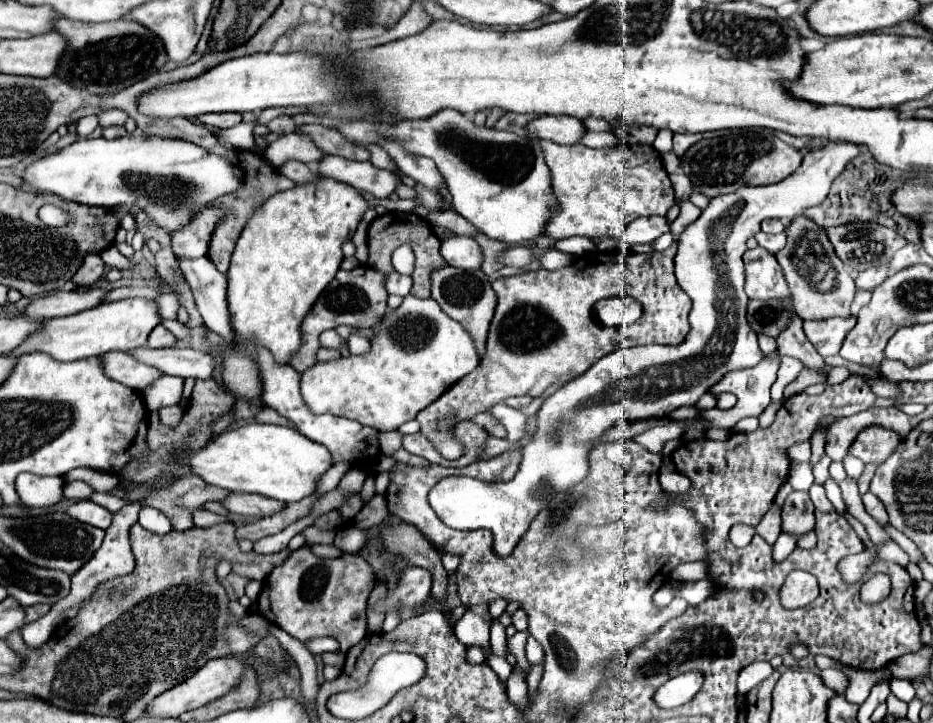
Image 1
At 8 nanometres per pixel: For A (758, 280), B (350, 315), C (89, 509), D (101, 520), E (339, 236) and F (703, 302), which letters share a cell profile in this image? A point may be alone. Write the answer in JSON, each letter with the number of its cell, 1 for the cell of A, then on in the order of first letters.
{"A":1,"B":2,"C":3,"D":3,"E":4,"F":5}

